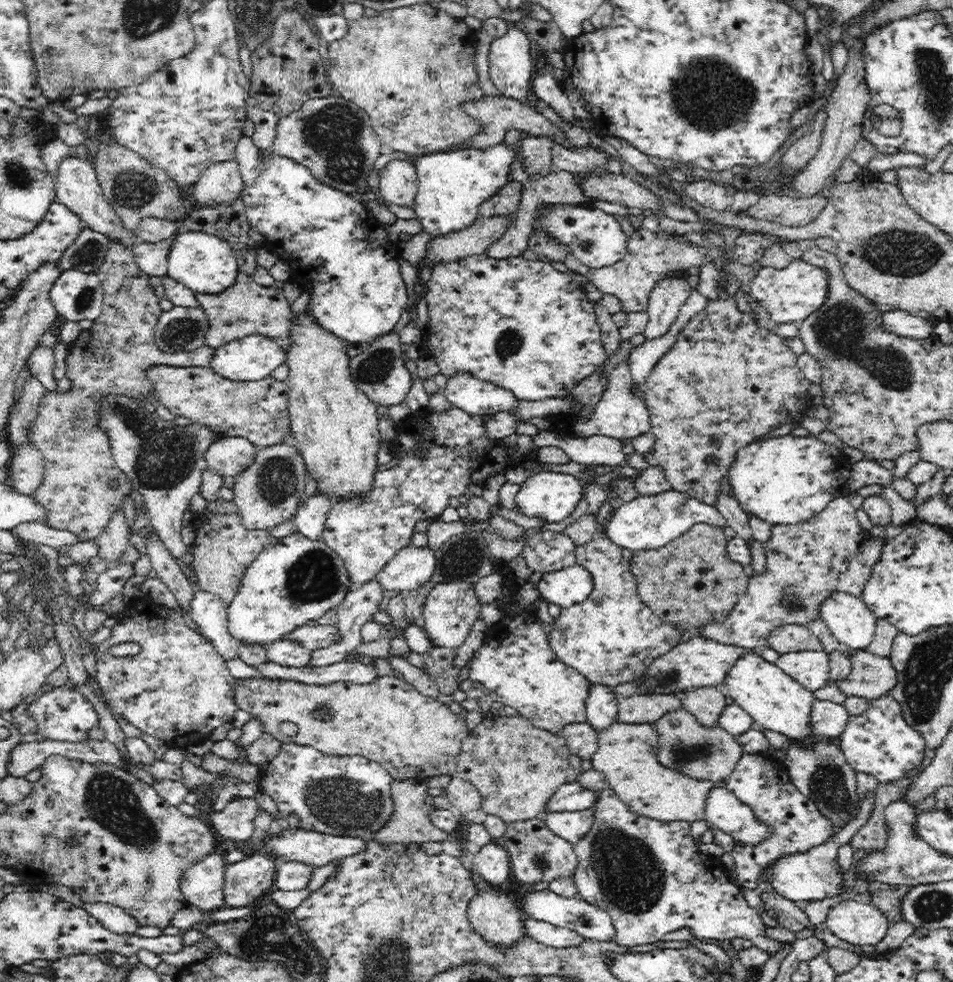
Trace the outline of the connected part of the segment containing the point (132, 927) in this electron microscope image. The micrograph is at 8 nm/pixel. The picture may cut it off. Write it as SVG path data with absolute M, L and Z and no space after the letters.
M83 901L82 908L97 918L102 925L116 933L136 933L140 924L137 918L128 914L121 906L109 902L86 902Z

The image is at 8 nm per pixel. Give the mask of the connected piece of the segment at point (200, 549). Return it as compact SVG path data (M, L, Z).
M202 512L194 515L195 536L189 545L192 554L190 565L195 568L200 590L211 592L228 605L253 560L260 556L262 551L277 545L279 539L272 536L272 527L250 528L242 520L240 513Z

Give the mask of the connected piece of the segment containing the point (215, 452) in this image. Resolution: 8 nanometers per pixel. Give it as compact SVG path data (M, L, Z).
M222 437L211 444L206 450L205 461L210 469L225 477L228 482L233 481L236 476L250 468L254 464L259 448L250 440L242 437Z

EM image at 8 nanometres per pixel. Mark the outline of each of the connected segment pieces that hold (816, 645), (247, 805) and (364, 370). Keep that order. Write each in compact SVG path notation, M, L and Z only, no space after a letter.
M785 624L776 628L769 636L768 646L779 654L802 649L824 651L822 641L805 624Z
M255 797L240 798L228 803L222 811L214 811L208 816L214 832L228 840L247 841L255 829L253 819L259 804Z
M392 331L373 340L367 351L349 358L346 364L354 387L362 392L376 408L398 406L406 400L406 394L410 392L412 377L403 364L400 344L397 332Z

